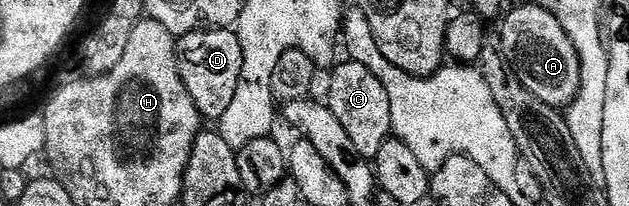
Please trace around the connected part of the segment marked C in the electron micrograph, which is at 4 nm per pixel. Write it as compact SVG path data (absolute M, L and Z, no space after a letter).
M350 60L341 62L330 71L332 72L331 91L328 92L327 98L325 97L326 105L331 107L333 116L341 120L341 128L349 132L349 140L353 140L353 148L357 148L361 157L374 160L377 152L381 152L381 144L385 144L393 134L389 96L381 80L377 80L377 76L373 76L373 72L365 68L365 64L357 64Z

